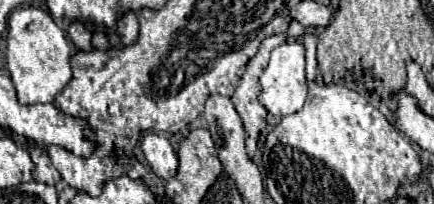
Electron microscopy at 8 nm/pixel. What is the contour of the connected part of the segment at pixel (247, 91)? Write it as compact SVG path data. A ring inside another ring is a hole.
M273 35L267 37L257 55L247 63L247 69L241 77L241 83L237 87L237 91L233 93L231 101L237 109L237 113L243 119L243 127L245 127L245 147L247 153L253 157L255 147L257 147L257 137L261 133L261 129L265 129L265 117L267 117L267 109L259 103L259 75L263 71L263 67L269 61L269 53L271 49L279 47L281 43L285 43L285 35Z

